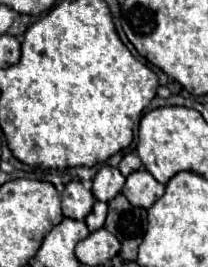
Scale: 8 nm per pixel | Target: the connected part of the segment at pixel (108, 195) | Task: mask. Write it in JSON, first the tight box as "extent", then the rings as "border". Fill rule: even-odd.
{"extent":[92,165,124,201],"border":[[[104,165],[100,167],[100,171],[96,173],[94,177],[94,187],[92,187],[92,193],[98,201],[112,201],[116,195],[122,193],[122,187],[124,187],[124,175],[118,171],[118,167],[110,167],[110,165]]]}

